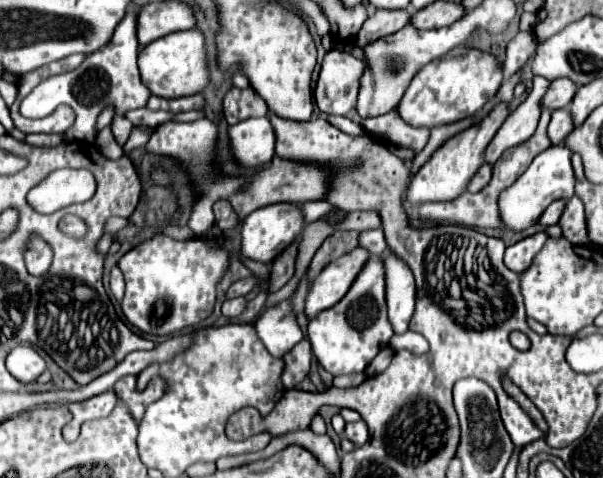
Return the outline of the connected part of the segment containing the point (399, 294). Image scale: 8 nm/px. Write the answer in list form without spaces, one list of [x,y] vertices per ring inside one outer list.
[[[397,255],[383,259],[387,279],[387,305],[389,321],[395,333],[405,333],[415,309],[415,279],[407,263]]]

